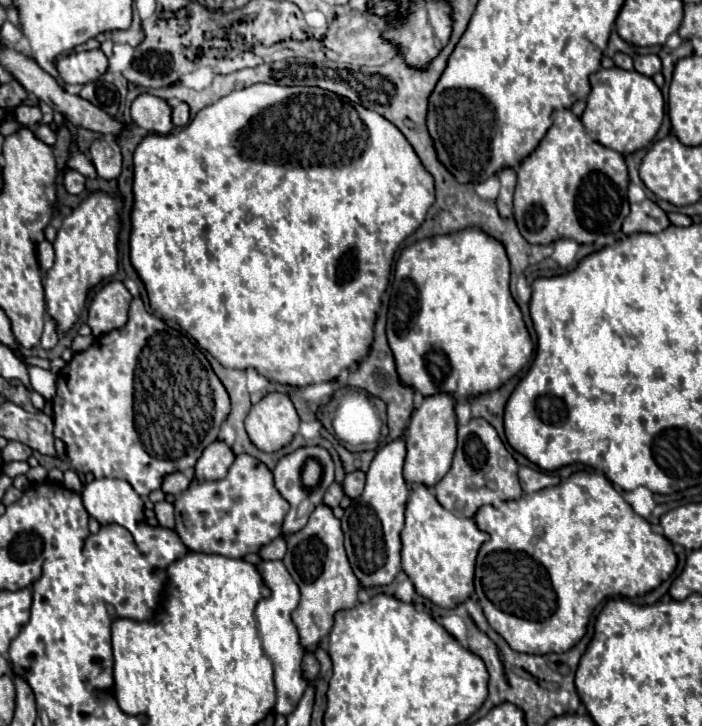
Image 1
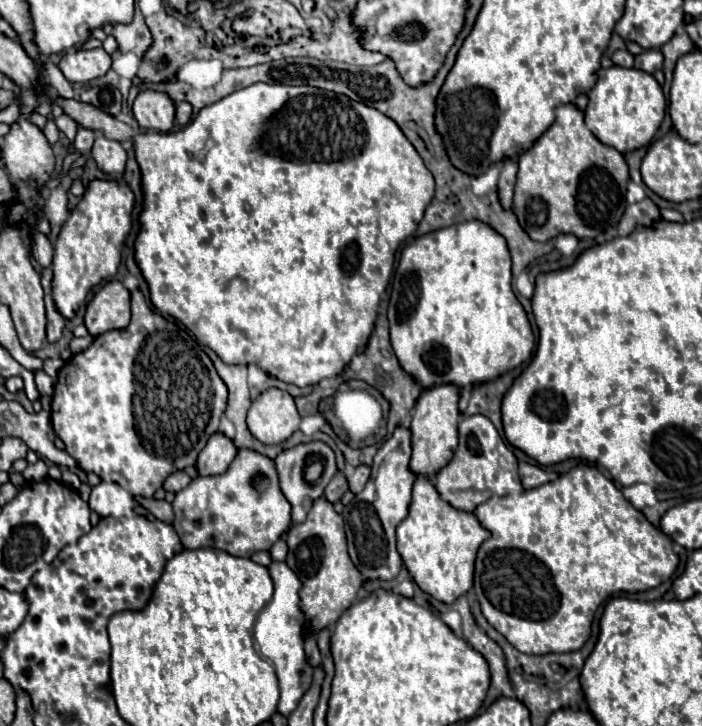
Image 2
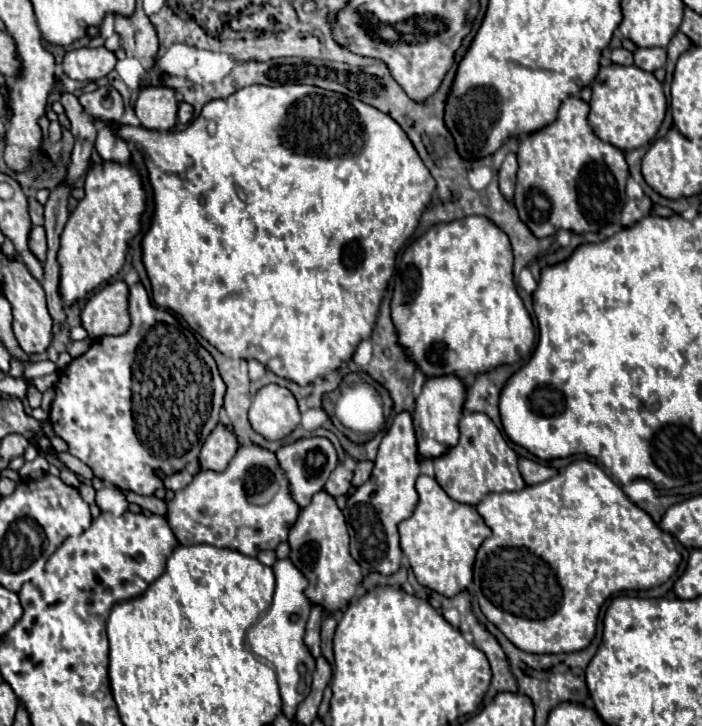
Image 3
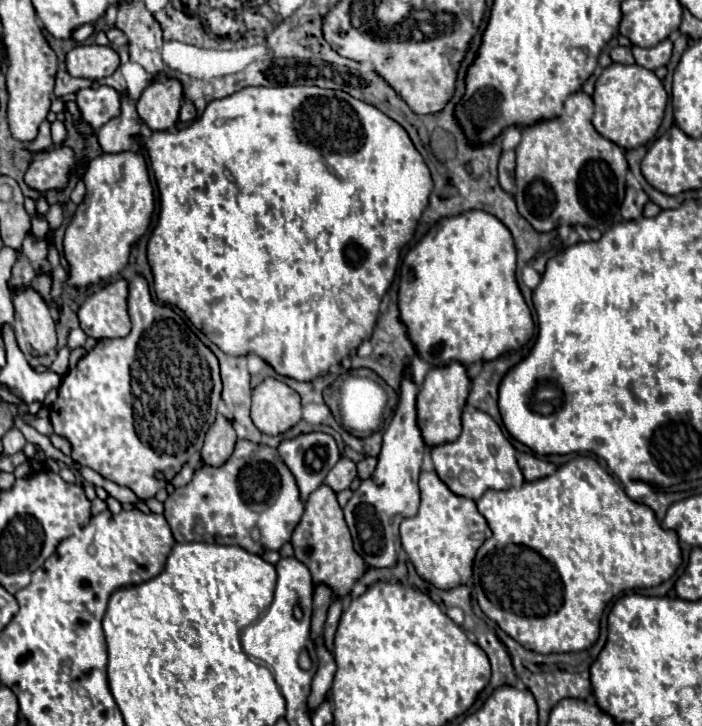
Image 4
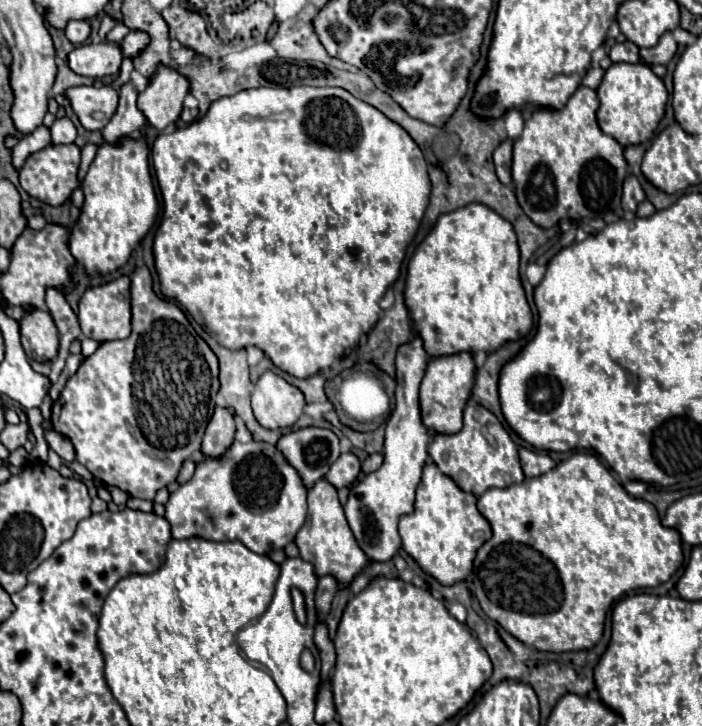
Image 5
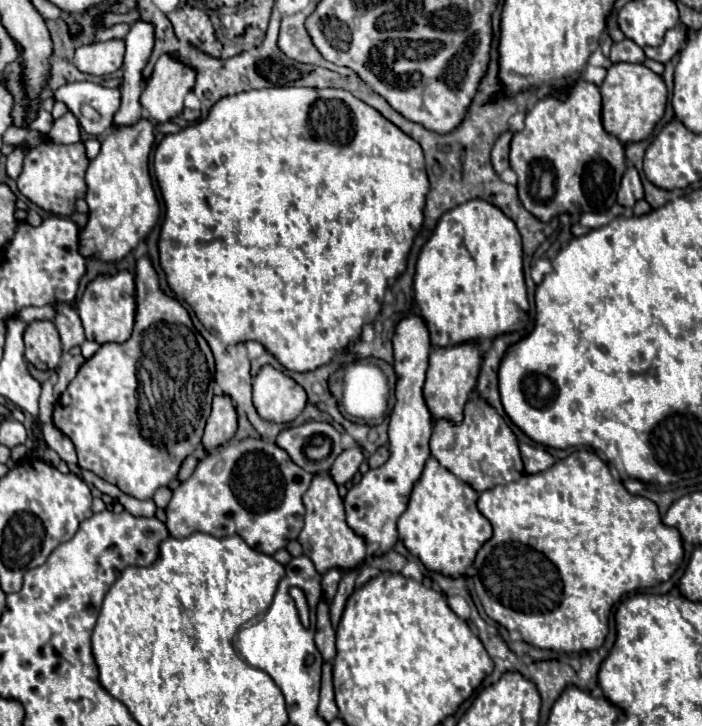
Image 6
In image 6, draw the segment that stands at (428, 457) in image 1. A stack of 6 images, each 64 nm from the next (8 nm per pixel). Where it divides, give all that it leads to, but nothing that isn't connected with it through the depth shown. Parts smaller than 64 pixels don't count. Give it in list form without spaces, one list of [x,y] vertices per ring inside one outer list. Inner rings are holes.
[[[464,342],[448,348],[432,348],[430,366],[428,366],[426,384],[424,384],[424,398],[434,418],[450,418],[454,422],[462,420],[464,404],[472,388],[476,386],[480,364],[482,364],[482,356],[476,342]]]

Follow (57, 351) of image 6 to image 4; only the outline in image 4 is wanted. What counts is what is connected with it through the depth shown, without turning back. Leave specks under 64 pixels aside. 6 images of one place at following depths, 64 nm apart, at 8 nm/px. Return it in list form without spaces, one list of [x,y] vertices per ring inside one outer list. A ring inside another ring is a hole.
[[[24,290],[12,294],[16,320],[14,332],[20,350],[26,354],[26,346],[30,346],[32,354],[44,356],[56,348],[56,322],[48,304],[36,290]]]

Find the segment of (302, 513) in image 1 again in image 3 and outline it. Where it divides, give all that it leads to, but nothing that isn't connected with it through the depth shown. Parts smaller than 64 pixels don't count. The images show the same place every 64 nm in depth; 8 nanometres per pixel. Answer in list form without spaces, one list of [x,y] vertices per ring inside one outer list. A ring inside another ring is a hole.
[[[312,436],[312,438],[300,438],[284,448],[280,448],[276,452],[276,458],[282,466],[282,470],[286,472],[288,480],[290,480],[290,490],[292,490],[292,496],[294,500],[300,504],[300,508],[308,506],[310,504],[310,498],[312,494],[320,492],[330,476],[330,472],[336,468],[338,464],[338,456],[336,456],[336,450],[332,446],[332,442],[328,438],[320,438],[320,436]]]

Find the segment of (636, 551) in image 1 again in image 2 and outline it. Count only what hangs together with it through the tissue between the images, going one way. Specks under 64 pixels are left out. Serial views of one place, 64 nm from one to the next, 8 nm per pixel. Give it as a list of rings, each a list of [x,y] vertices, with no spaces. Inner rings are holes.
[[[578,464],[574,466],[570,472],[562,474],[558,480],[542,484],[538,488],[532,490],[524,490],[522,494],[516,496],[492,496],[490,500],[486,500],[484,504],[480,504],[476,508],[476,516],[480,520],[480,524],[484,528],[490,530],[490,538],[480,546],[478,556],[476,556],[476,572],[474,572],[474,592],[476,598],[482,606],[482,614],[484,618],[520,652],[524,654],[550,654],[550,652],[574,652],[580,650],[586,640],[592,636],[592,620],[594,614],[598,610],[598,606],[618,594],[618,592],[644,592],[650,588],[660,586],[662,582],[666,582],[678,566],[678,556],[672,550],[672,540],[668,536],[664,536],[656,526],[652,526],[648,522],[648,518],[636,510],[620,492],[620,488],[616,488],[616,484],[606,478],[596,466],[592,464]]]

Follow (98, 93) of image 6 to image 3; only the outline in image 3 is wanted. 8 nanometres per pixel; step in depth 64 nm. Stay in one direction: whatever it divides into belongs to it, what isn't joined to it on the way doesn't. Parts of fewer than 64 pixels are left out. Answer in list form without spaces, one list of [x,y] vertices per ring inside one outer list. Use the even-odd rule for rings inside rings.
[[[102,86],[94,92],[84,92],[80,98],[82,108],[94,122],[114,122],[124,114],[124,102],[116,88]]]

